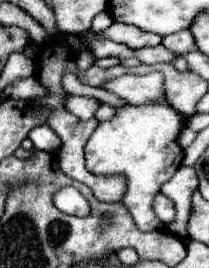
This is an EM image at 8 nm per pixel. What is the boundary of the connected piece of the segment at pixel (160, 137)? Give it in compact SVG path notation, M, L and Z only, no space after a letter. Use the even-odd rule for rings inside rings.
M158 99L148 103L148 109L130 109L128 105L116 107L116 115L110 121L98 123L86 143L86 169L90 173L126 177L122 205L130 211L134 223L142 231L154 231L162 227L152 211L152 199L160 193L160 187L176 173L182 163L184 151L176 143L182 129L184 115L176 111L166 99Z

